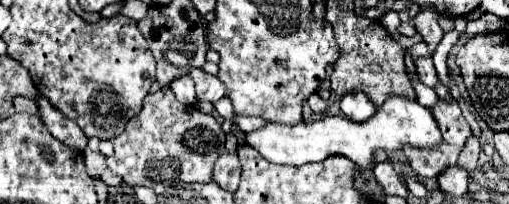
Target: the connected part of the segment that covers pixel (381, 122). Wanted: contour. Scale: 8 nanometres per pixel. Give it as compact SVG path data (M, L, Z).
M389 95L385 103L377 109L377 113L365 121L355 123L345 117L323 117L313 123L299 123L299 125L281 125L281 123L267 123L261 129L255 129L245 135L245 143L259 151L259 155L267 161L277 165L305 165L305 163L319 163L333 155L343 155L353 163L371 169L371 155L375 149L383 149L387 153L401 149L403 145L411 147L437 147L441 143L441 131L437 129L433 115L427 107L419 105L417 101L409 101L405 97Z

